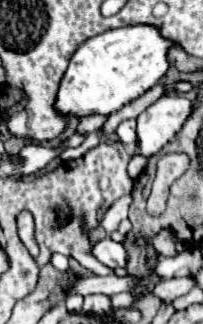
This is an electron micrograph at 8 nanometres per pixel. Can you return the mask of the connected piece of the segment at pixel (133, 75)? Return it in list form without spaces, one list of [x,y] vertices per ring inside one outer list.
[[[150,24],[122,26],[88,38],[72,56],[70,66],[60,82],[56,110],[70,116],[112,114],[124,104],[136,100],[154,84],[158,84],[168,68],[168,50],[174,42]]]

